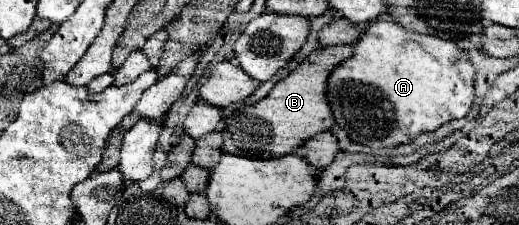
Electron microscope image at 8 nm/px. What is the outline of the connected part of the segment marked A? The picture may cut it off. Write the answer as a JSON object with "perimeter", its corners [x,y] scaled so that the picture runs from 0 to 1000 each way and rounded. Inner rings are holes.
{"perimeter":[[[728,84],[717,93],[717,111],[697,147],[694,182],[682,200],[682,244],[674,271],[640,316],[632,351],[632,458],[647,547],[678,627],[701,636],[717,662],[751,662],[794,636],[809,591],[832,591],[863,538],[898,520],[917,431],[913,360],[917,307],[906,280],[902,236],[890,227],[875,182],[794,147],[763,93]]]}

